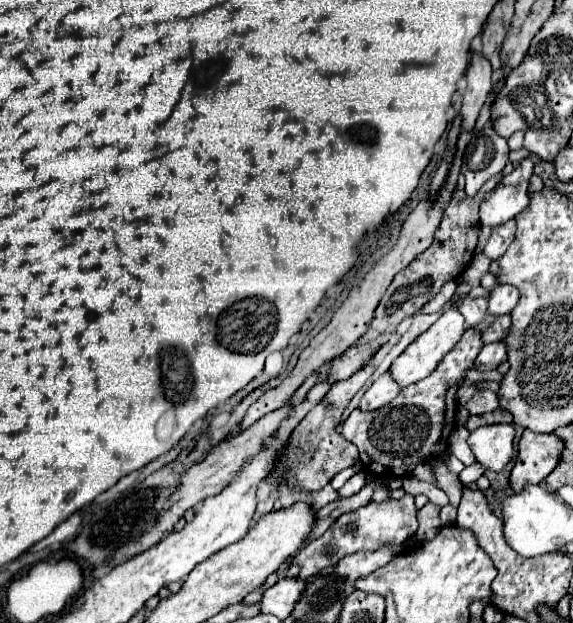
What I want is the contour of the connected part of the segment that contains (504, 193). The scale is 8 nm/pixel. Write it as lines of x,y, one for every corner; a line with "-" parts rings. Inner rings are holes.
525,158
509,176
505,176
495,186
495,190
489,192
489,196
485,196
479,210
483,226
489,228
501,226
529,206
531,174
533,174
533,162
531,158

